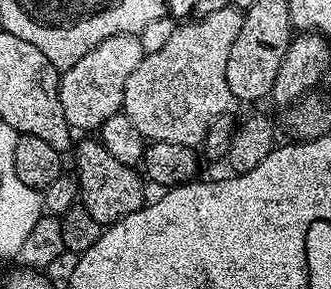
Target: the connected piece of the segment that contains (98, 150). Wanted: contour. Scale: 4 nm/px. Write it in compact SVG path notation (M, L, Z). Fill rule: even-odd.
M87 137L75 151L75 171L79 184L78 202L82 203L85 209L99 223L110 225L129 217L129 213L137 213L148 202L149 194L143 188L145 179L136 168L129 165L121 165L105 149L105 145L99 142L98 138ZM79 174L79 175L78 175Z

